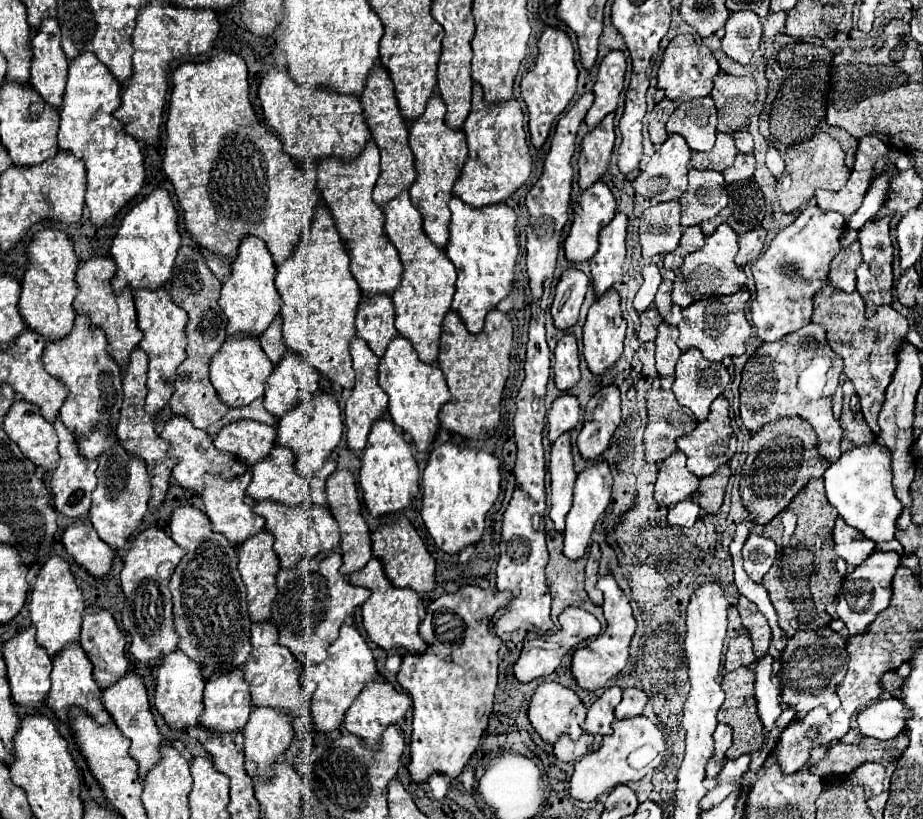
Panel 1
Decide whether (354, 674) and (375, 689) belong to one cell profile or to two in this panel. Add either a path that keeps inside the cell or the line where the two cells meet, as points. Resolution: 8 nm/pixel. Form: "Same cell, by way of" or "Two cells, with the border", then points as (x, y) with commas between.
Two cells, with the border (343, 727), (346, 710), (352, 705), (352, 702), (356, 701), (358, 694), (364, 689), (365, 683), (379, 677)

